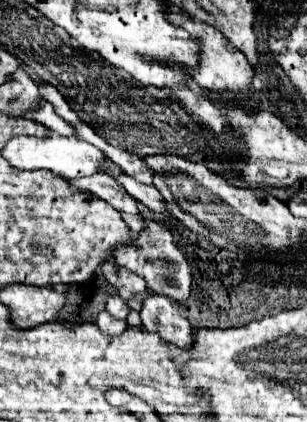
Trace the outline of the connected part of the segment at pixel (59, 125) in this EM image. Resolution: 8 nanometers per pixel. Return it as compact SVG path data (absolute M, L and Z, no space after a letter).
M42 102L40 108L32 108L32 110L26 112L24 116L38 120L40 124L48 126L52 132L56 132L56 134L60 134L60 136L74 136L72 126L66 124L66 122L54 112L54 108L52 108L48 102Z

